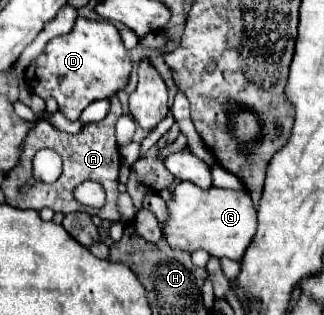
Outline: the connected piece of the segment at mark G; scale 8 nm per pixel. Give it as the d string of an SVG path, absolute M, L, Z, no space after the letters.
M178 181L166 201L168 219L162 223L162 233L172 249L194 253L204 249L212 257L228 257L240 261L256 233L256 209L246 191L200 189L190 181Z

